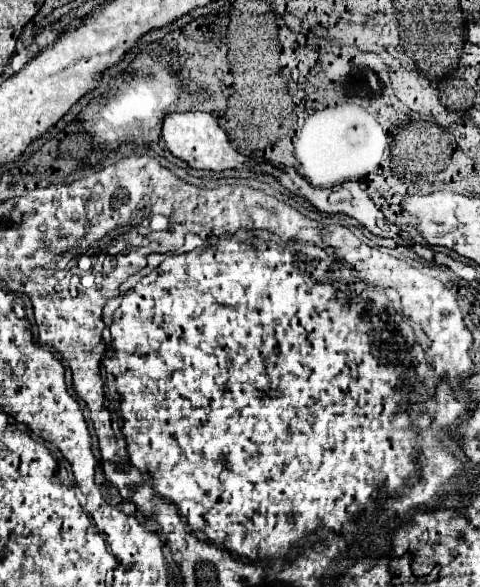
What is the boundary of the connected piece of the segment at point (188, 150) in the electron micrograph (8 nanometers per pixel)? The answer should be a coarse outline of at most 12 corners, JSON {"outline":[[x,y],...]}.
{"outline":[[174,113],[162,139],[198,171],[242,169],[210,113]]}

